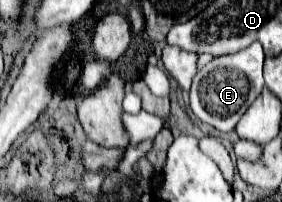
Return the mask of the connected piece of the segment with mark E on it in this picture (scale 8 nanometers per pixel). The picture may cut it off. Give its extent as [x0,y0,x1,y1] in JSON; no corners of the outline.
[190,43,264,131]

